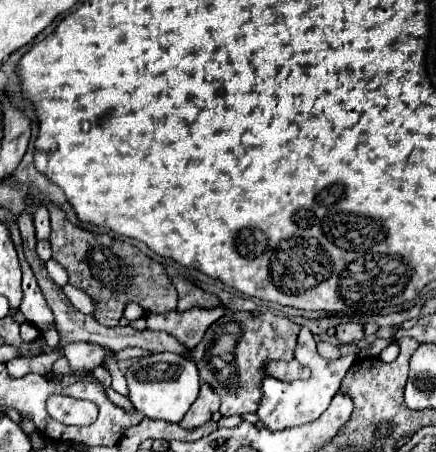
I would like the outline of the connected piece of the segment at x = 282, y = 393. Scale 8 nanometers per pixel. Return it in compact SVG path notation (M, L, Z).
M303 328L299 334L294 356L300 364L310 368L311 375L309 380L299 380L299 382L279 382L273 378L263 380L263 400L261 400L261 408L257 410L257 416L269 430L285 430L285 428L303 426L303 424L317 420L317 416L321 416L331 404L333 396L337 394L341 386L341 380L345 378L347 370L357 360L355 354L349 354L349 356L335 360L335 368L333 368L333 360L325 360L318 353L313 334L307 328Z

